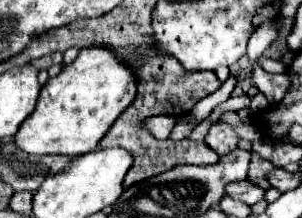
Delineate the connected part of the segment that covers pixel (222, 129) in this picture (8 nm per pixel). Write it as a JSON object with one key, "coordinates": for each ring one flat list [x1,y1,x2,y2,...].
{"coordinates":[[218,121,216,125,212,125,204,141,218,155,228,155,230,151,234,151,238,147,238,135,234,133,232,125,228,125,226,121]]}

